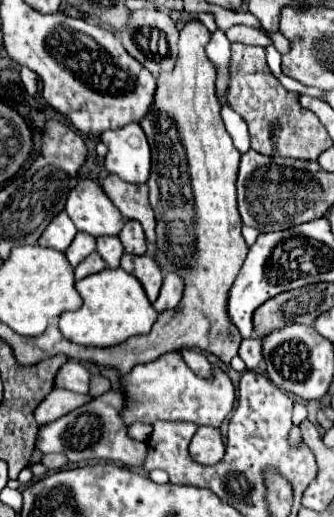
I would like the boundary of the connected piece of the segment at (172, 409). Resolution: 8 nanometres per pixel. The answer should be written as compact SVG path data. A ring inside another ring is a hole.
M169 352L153 362L137 364L127 376L121 378L121 388L129 396L123 420L127 424L145 422L153 424L157 420L183 420L197 426L221 426L225 416L231 412L235 402L235 388L225 372L215 368L213 380L203 380L191 372L179 352Z

